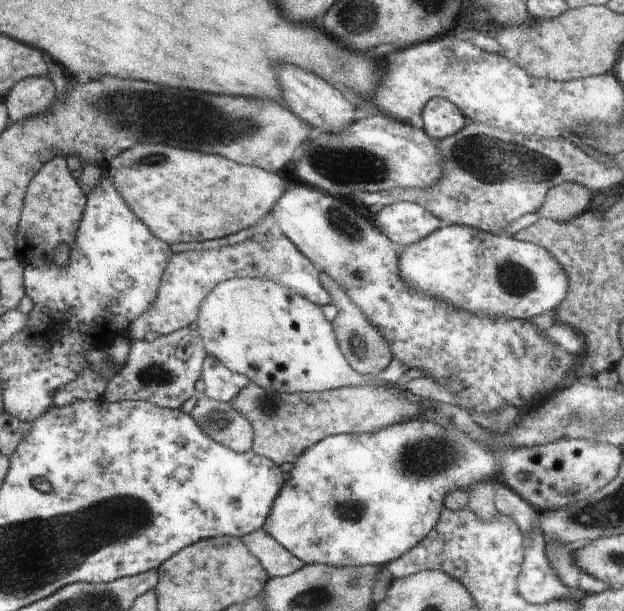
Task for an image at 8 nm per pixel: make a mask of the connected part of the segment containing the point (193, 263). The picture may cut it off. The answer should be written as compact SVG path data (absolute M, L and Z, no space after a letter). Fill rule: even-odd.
M284 235L248 238L238 245L218 250L200 249L173 254L162 274L156 301L146 314L131 323L128 334L136 340L144 340L148 331L165 336L179 328L188 328L197 320L202 300L216 285L230 278L264 278L307 297L319 306L328 305L331 297L321 284L319 272L320 269Z

